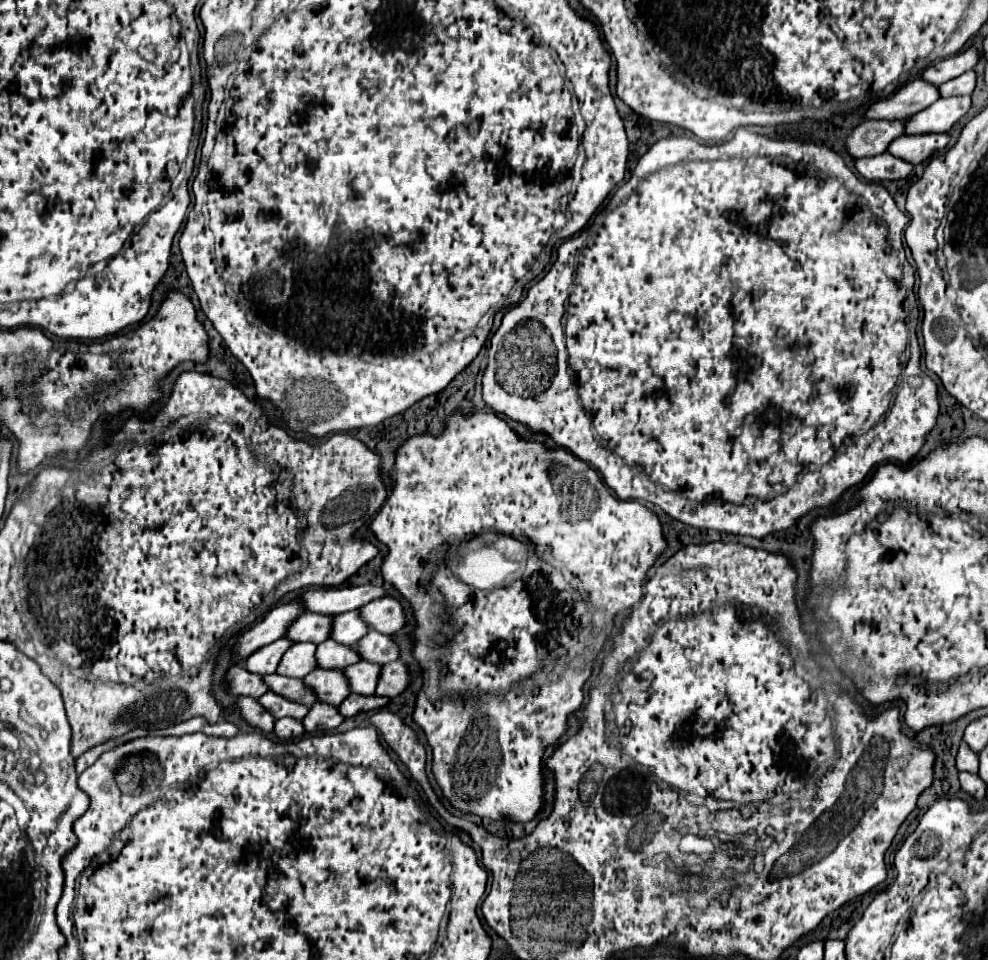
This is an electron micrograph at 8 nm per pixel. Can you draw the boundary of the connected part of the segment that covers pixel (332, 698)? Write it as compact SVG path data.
M316 668L312 674L304 678L320 694L322 702L328 702L332 706L340 706L340 702L350 694L350 684L344 674L344 670L328 670L328 668Z

